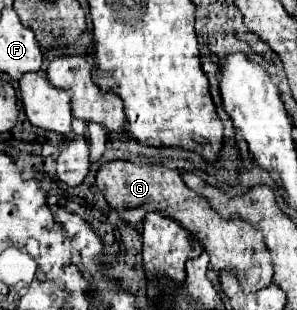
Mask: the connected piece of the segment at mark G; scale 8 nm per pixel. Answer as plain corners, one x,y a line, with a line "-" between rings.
110,160
100,164
96,184
104,198
110,202
110,206
116,208
120,218
128,224
140,226
144,214
150,210
166,212
170,218
180,222
186,230
196,234
204,244
204,250
208,250
210,268
216,272
222,268
234,270
244,290
260,290
272,280
272,256
264,244
262,230
236,214
232,218
222,218
204,196
196,194
184,184
178,170
166,168
162,164

